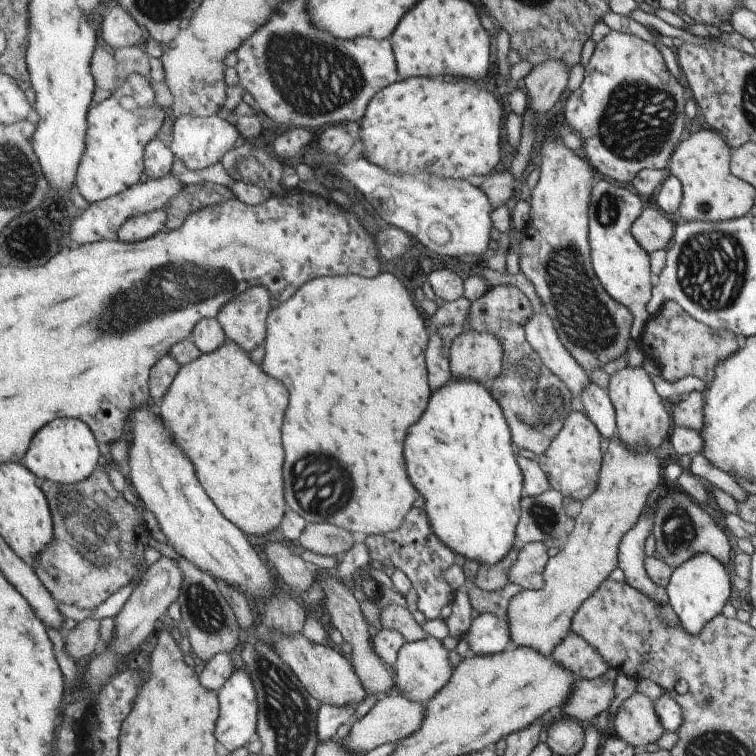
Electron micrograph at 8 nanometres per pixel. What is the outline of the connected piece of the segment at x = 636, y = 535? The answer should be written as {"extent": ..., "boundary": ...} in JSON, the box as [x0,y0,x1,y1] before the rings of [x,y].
{"extent":[618,506,670,606],"boundary":[[[647,506],[641,520],[637,522],[637,526],[625,535],[620,544],[618,562],[625,580],[631,586],[641,590],[645,596],[655,600],[659,606],[665,606],[670,601],[667,588],[655,584],[645,570],[646,542],[647,538],[651,536],[651,532],[654,532],[655,519],[657,518],[655,512],[656,507]]]}

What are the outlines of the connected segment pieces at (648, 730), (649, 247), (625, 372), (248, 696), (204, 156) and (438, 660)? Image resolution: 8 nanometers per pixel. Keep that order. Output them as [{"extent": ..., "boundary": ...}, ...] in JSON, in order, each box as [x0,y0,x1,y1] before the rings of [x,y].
[{"extent":[615,690,666,749],"boundary":[[[635,690],[617,710],[615,735],[638,749],[659,742],[666,730],[659,720],[655,703]]]},{"extent":[632,206,675,253],"boundary":[[[653,206],[645,209],[643,215],[633,223],[632,233],[637,242],[643,245],[648,253],[667,249],[673,240],[675,224]]]},{"extent":[608,366,672,452],"boundary":[[[629,366],[619,370],[615,376],[611,376],[608,389],[617,412],[617,434],[627,448],[635,452],[647,452],[657,450],[663,442],[669,441],[669,435],[672,434],[671,414],[663,402],[664,398],[655,390],[655,384],[645,367]]]},{"extent":[217,669,260,752],"boundary":[[[235,669],[225,686],[218,692],[220,697],[220,715],[217,721],[217,740],[230,752],[247,746],[257,737],[258,724],[260,723],[260,705],[257,700],[257,688],[253,684],[253,676],[249,676],[249,670]]]},{"extent":[171,116,240,170],"boundary":[[[181,116],[175,119],[172,130],[171,152],[175,154],[176,160],[183,162],[189,170],[203,170],[215,163],[221,163],[229,151],[233,150],[233,144],[237,142],[240,132],[233,123],[219,116],[195,117]]]},{"extent":[395,635,453,702],"boundary":[[[433,635],[417,642],[406,641],[398,656],[395,671],[395,690],[399,690],[401,696],[413,700],[413,702],[428,702],[432,699],[453,675],[453,662],[449,656],[449,650],[443,646],[443,642]]]}]

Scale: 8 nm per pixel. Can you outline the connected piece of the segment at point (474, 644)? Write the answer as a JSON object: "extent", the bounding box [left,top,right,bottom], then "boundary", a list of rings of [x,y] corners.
{"extent":[467,614,512,656],"boundary":[[[480,614],[467,634],[468,646],[477,656],[501,654],[512,647],[508,619],[495,614]]]}

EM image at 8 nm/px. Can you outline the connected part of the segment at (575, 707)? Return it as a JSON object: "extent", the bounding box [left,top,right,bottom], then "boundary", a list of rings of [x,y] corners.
{"extent":[562,675,617,722],"boundary":[[[575,675],[573,684],[573,694],[562,708],[567,716],[571,716],[577,722],[589,722],[601,712],[609,710],[611,702],[617,696],[615,681],[607,678],[581,680]]]}

